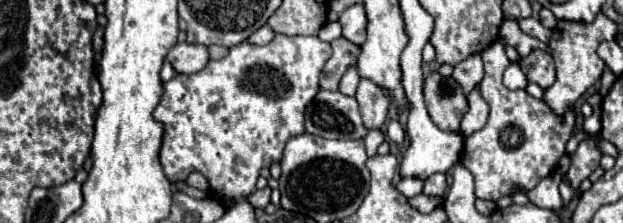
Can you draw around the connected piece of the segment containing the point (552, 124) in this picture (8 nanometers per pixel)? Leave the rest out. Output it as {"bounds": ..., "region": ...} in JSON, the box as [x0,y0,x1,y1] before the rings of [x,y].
{"bounds":[463,42,575,200],"region":[[[501,42],[491,44],[481,52],[485,62],[485,76],[479,82],[483,100],[489,104],[487,124],[465,138],[463,164],[475,178],[475,196],[483,200],[499,200],[501,196],[529,192],[539,180],[549,176],[559,158],[565,154],[565,142],[571,138],[575,112],[557,118],[543,100],[535,100],[525,90],[509,90],[501,84],[501,76],[511,64]]]}

